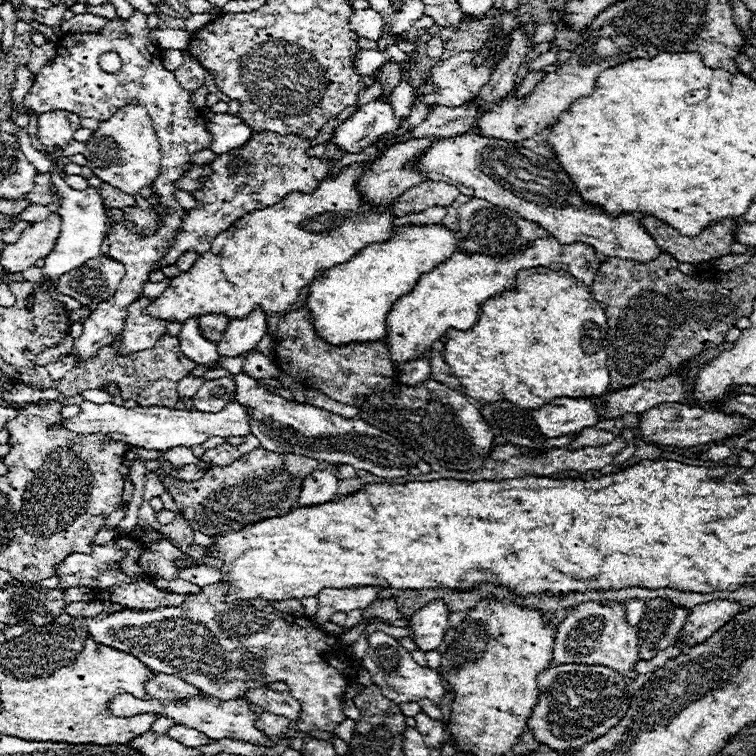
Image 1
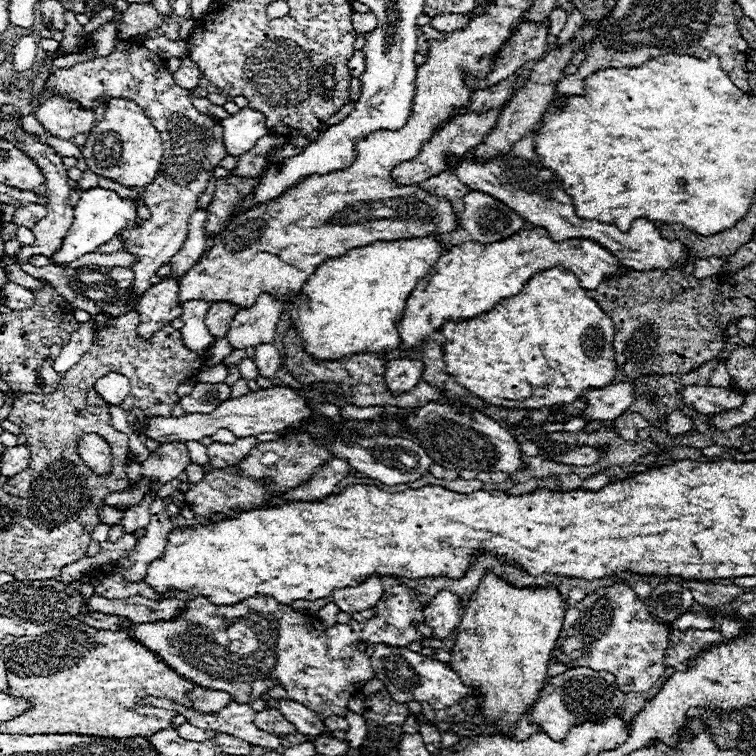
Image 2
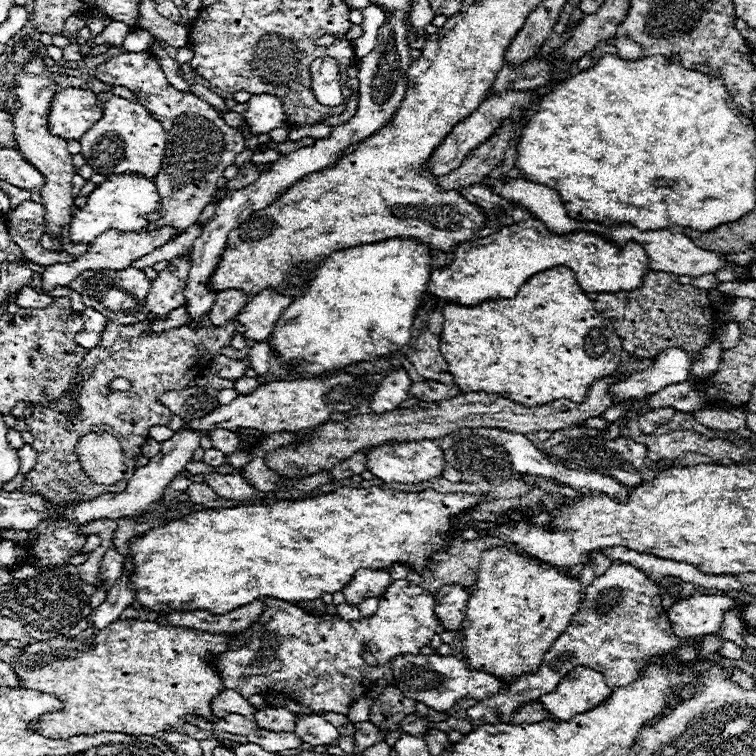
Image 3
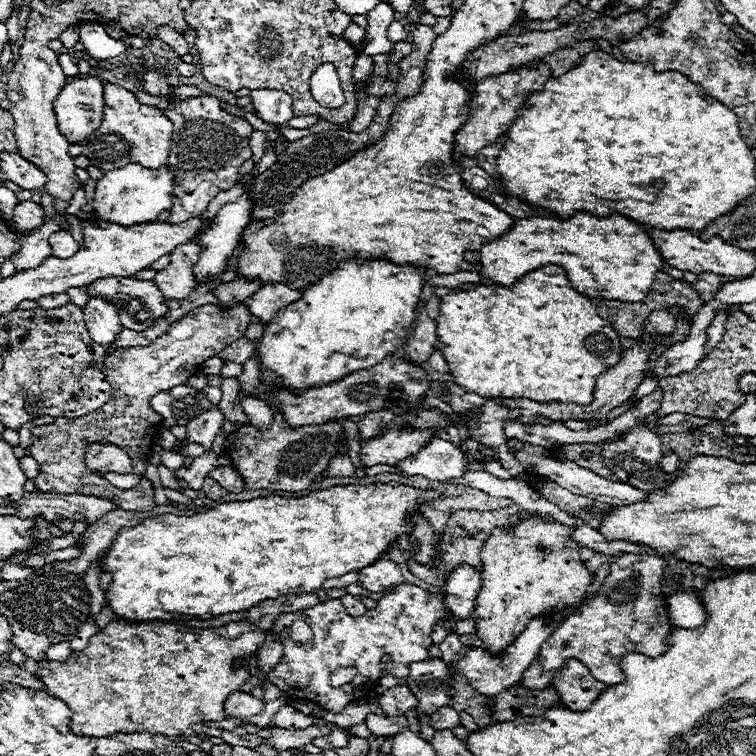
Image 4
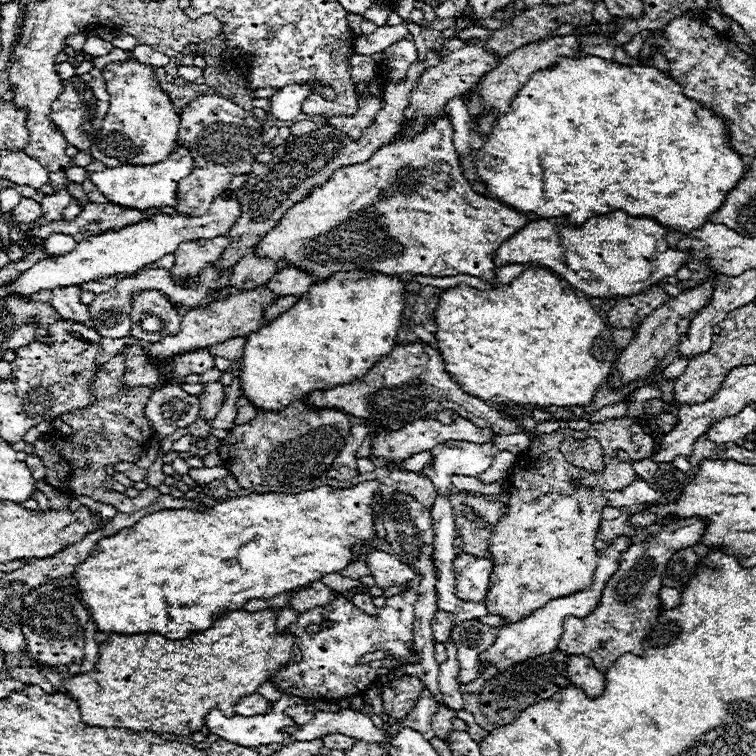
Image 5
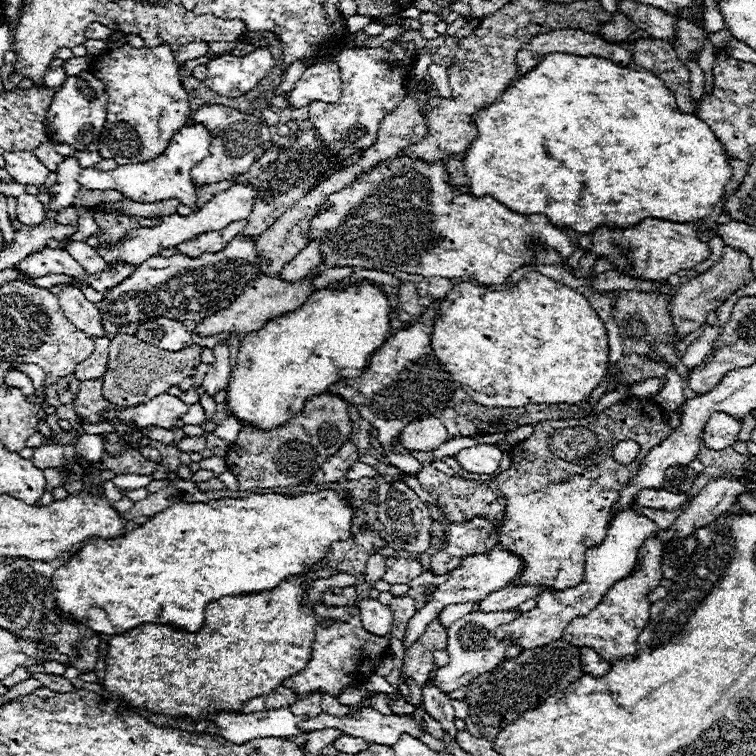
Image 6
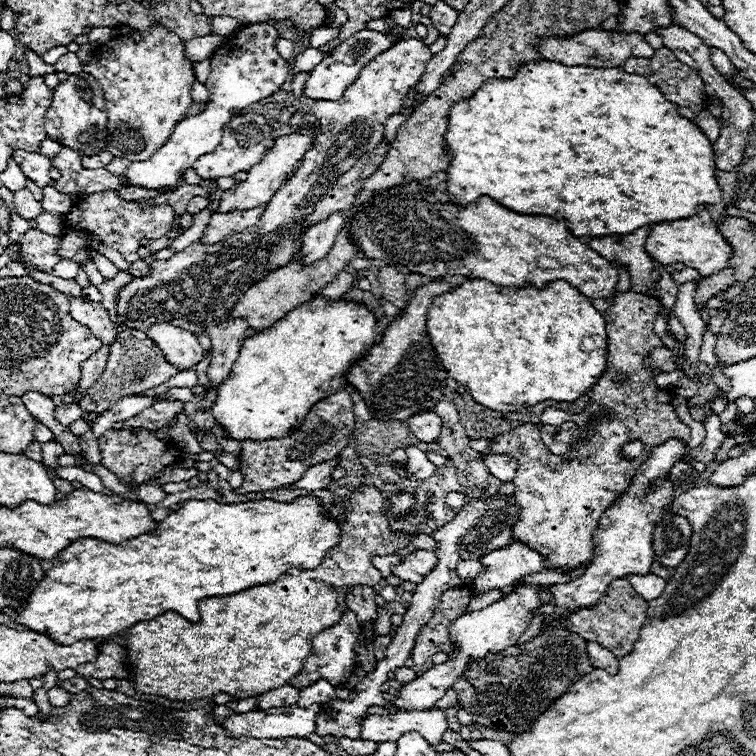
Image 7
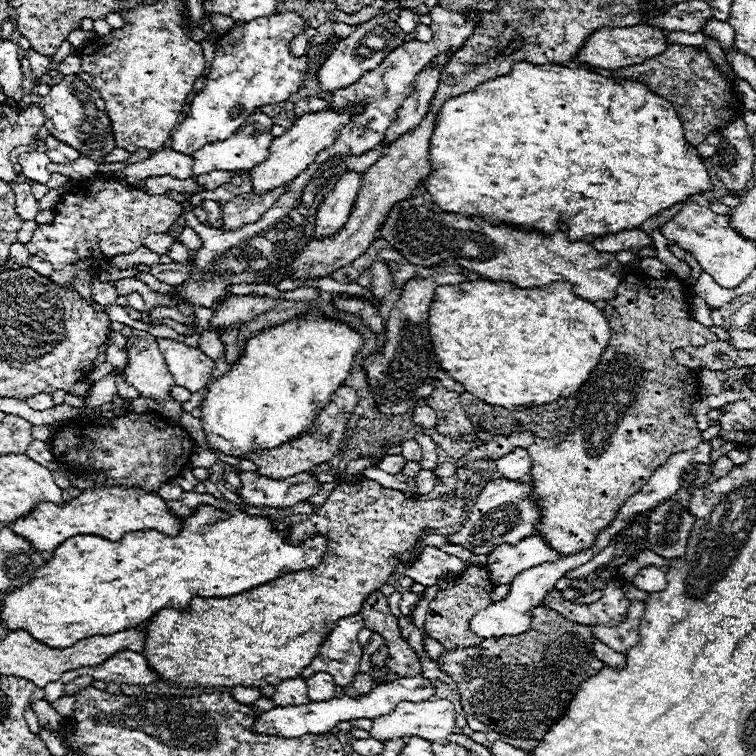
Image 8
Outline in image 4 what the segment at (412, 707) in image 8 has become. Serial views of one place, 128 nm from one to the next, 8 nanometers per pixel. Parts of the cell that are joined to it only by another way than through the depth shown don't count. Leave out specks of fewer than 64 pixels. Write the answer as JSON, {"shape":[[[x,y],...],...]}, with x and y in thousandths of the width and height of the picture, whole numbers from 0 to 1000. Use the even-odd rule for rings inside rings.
{"shape":[[[407,960],[402,966],[376,966],[376,963],[362,963],[362,966],[344,966],[341,974],[352,979],[352,984],[365,987],[368,992],[389,992],[399,989],[413,981],[413,976],[439,971],[439,963],[434,960]]]}

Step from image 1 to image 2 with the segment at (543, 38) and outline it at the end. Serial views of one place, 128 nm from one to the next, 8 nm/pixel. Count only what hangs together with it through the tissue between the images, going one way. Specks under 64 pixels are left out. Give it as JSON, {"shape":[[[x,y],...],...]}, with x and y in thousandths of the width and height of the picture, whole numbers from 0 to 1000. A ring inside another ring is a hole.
{"shape":[[[733,11],[730,19],[728,19],[728,29],[730,29],[728,32],[728,45],[738,48],[741,40],[746,37],[746,32],[749,32],[749,24],[751,24],[751,16],[746,11]]]}

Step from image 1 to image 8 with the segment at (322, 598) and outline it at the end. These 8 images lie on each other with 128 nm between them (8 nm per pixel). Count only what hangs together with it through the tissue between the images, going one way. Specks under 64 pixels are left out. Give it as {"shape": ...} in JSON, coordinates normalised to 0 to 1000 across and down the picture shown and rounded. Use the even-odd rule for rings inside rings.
{"shape":[[[574,722],[561,725],[561,730],[550,741],[550,746],[532,754],[534,762],[542,762],[548,770],[553,770],[558,775],[574,775],[593,757],[611,759],[614,743],[598,733],[590,733],[582,725],[574,725]]]}

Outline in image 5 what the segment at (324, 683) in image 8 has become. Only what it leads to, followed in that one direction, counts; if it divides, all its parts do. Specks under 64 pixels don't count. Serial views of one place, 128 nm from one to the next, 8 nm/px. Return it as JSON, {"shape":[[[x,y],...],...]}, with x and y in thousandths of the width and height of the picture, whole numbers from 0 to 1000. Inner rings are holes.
{"shape":[[[392,931],[392,934],[381,934],[381,937],[378,937],[378,944],[381,944],[381,947],[386,947],[386,950],[389,950],[389,955],[399,960],[399,958],[407,958],[407,955],[415,950],[418,939],[415,939],[413,934]]]}

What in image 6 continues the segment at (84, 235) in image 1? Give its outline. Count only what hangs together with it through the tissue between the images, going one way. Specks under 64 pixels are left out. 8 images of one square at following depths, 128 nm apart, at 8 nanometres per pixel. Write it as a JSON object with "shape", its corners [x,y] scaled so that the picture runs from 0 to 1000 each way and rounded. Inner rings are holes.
{"shape":[[[246,164],[235,172],[235,177],[228,180],[222,198],[217,198],[217,204],[206,206],[204,212],[185,217],[164,217],[143,228],[127,222],[111,222],[103,241],[114,251],[156,251],[167,262],[180,267],[212,267],[220,262],[235,262],[241,270],[257,275],[262,259],[257,254],[251,225],[265,214],[265,209],[275,206],[278,190],[280,190],[280,177],[270,164]]]}

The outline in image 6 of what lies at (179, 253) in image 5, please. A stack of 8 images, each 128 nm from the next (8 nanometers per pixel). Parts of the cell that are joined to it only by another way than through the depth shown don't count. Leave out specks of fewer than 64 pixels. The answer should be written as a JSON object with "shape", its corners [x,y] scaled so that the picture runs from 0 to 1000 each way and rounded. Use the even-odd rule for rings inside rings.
{"shape":[[[304,294],[296,304],[280,304],[278,310],[262,310],[259,315],[254,315],[254,320],[241,320],[235,325],[235,331],[241,336],[246,336],[249,341],[259,341],[265,336],[272,336],[272,333],[288,333],[294,331],[312,310],[317,310],[323,304],[328,294]]]}

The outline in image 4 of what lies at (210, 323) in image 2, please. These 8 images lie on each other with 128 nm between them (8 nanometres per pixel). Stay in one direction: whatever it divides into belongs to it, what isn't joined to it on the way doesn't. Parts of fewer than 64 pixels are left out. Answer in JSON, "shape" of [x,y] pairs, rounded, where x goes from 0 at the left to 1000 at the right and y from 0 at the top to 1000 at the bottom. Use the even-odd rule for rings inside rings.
{"shape":[[[315,365],[307,373],[291,376],[286,381],[286,392],[291,394],[291,405],[310,405],[310,402],[317,402],[317,399],[328,397],[333,389],[339,389],[344,384],[344,378],[347,378],[344,368],[328,370],[323,365]]]}

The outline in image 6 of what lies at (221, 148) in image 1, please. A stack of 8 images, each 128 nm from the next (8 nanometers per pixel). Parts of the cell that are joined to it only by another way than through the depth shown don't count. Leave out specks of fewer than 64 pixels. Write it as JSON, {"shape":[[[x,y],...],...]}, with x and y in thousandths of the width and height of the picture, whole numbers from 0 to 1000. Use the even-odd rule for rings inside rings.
{"shape":[[[423,77],[418,85],[413,85],[399,103],[392,108],[389,119],[381,127],[384,143],[402,143],[415,132],[426,135],[447,135],[452,119],[450,106],[450,87],[442,82],[442,77]]]}

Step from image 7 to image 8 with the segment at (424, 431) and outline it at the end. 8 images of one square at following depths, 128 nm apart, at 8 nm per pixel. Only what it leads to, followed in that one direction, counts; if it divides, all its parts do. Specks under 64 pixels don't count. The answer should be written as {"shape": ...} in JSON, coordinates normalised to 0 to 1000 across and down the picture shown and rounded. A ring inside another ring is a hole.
{"shape":[[[550,537],[548,540],[548,558],[556,566],[574,566],[577,563],[577,545],[569,537]]]}

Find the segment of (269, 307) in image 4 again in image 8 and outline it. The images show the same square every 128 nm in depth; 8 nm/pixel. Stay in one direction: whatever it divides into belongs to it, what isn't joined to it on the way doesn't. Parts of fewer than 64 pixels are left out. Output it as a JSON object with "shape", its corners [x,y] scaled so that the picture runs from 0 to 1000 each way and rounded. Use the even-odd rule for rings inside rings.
{"shape":[[[458,225],[442,251],[429,262],[429,267],[423,270],[423,278],[418,283],[418,302],[415,302],[415,315],[426,315],[426,312],[437,312],[444,310],[444,304],[450,304],[463,280],[466,280],[466,270],[474,262],[479,246],[479,230],[476,228],[466,228]]]}

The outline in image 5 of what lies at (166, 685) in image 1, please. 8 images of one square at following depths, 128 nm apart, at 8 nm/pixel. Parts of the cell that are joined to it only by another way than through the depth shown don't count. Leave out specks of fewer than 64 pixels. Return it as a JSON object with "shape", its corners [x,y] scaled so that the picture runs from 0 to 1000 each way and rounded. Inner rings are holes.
{"shape":[[[333,918],[333,921],[323,921],[317,923],[317,929],[312,931],[310,942],[317,947],[333,947],[333,944],[349,944],[354,939],[357,926],[352,926],[347,918]]]}

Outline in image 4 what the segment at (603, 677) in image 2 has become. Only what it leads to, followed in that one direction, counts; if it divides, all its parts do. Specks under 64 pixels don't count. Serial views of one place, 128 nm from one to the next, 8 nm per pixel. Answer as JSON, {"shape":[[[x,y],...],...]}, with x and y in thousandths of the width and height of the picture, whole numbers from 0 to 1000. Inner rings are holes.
{"shape":[[[759,870],[743,881],[730,905],[741,915],[741,929],[757,939],[775,939],[802,913],[802,905],[788,899],[780,886]]]}

